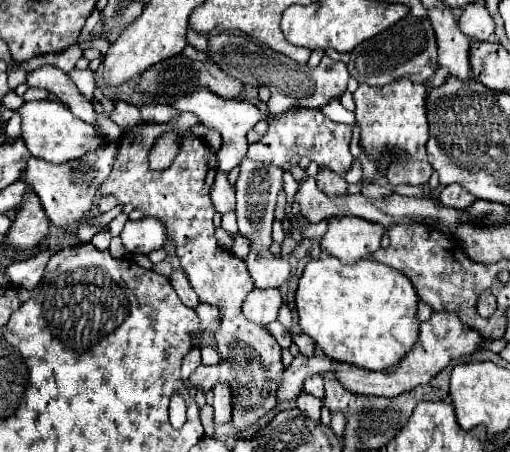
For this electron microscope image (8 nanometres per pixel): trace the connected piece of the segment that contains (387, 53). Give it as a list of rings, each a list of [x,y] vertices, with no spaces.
[[[406,16],[396,26],[384,30],[382,34],[358,44],[352,50],[352,58],[348,62],[348,72],[360,84],[370,86],[386,86],[394,80],[408,78],[410,82],[428,82],[428,78],[436,72],[436,36],[428,18]]]

